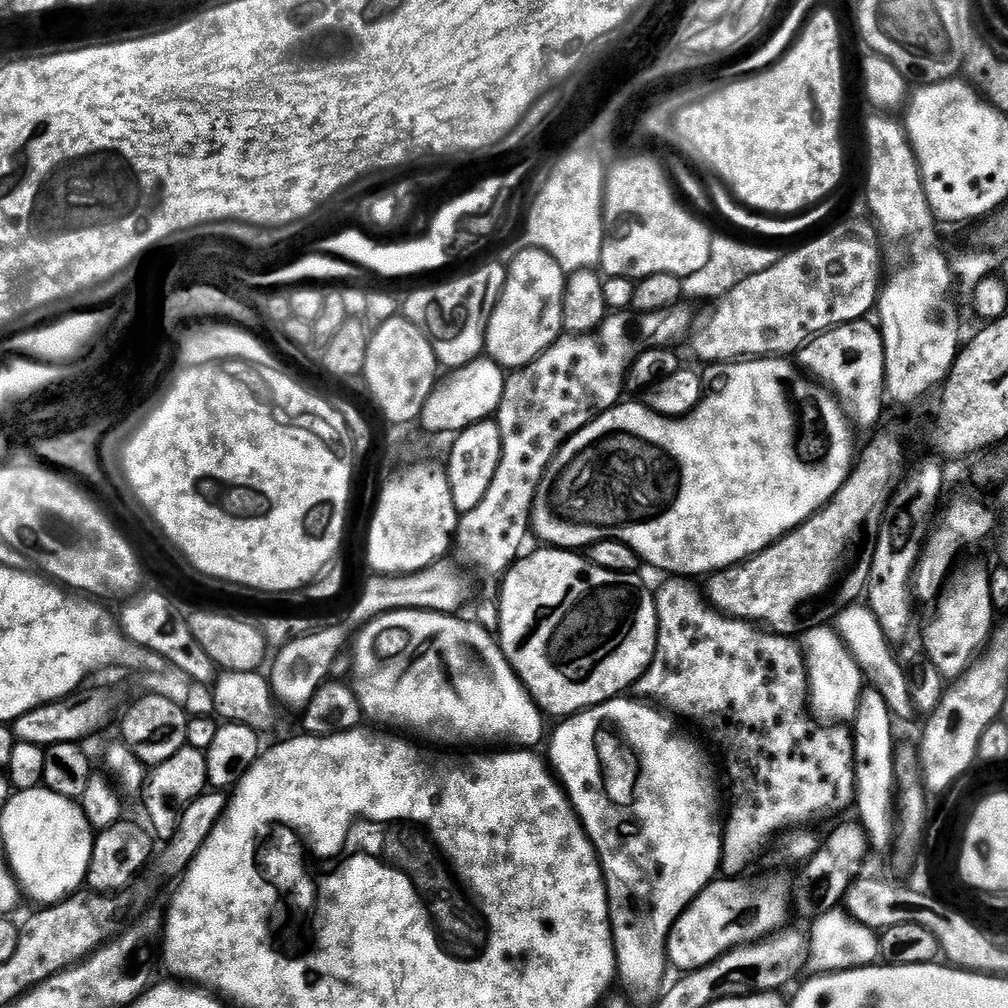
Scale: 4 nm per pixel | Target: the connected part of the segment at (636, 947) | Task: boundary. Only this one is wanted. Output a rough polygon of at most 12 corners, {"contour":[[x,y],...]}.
{"contour":[[640,698],[551,729],[608,887],[616,970],[652,992],[717,879],[708,752]]}

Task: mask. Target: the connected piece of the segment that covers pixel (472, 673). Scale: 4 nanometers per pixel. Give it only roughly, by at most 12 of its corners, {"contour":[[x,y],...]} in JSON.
{"contour":[[442,612],[359,629],[369,721],[436,744],[546,736],[497,637]]}

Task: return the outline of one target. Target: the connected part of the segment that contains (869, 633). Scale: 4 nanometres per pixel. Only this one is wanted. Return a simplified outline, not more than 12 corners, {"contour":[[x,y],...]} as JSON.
{"contour":[[871,608],[837,613],[834,628],[893,717],[916,711],[909,675]]}

